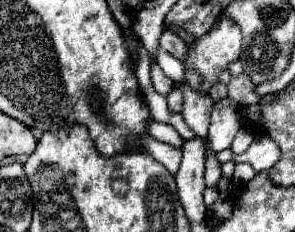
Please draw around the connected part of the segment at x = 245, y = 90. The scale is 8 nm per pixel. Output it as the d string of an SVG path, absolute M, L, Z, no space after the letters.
M247 72L239 74L239 76L231 76L231 80L227 82L227 90L229 90L229 100L241 104L241 106L249 106L249 104L257 104L259 96L255 94L257 84L253 84L253 80L249 78Z

